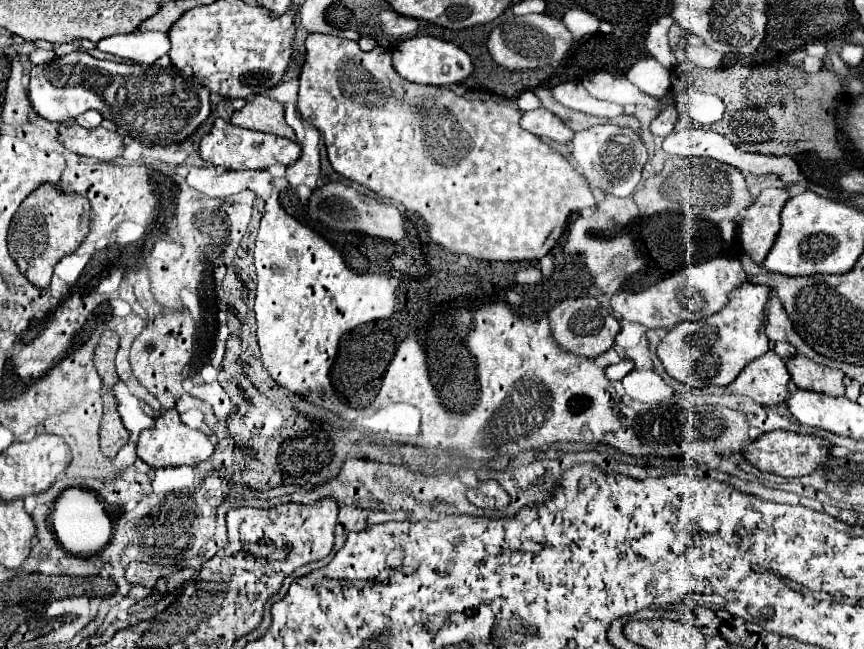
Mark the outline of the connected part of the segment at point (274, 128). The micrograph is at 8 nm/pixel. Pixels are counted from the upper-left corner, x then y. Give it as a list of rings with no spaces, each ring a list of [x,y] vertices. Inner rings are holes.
[[[264,94],[252,96],[242,110],[232,114],[230,122],[240,128],[270,132],[288,140],[296,140],[294,130],[284,120],[284,108]]]

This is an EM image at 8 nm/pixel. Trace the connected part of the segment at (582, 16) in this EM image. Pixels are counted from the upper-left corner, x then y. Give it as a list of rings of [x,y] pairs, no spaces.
[[[578,8],[568,10],[562,20],[564,20],[566,28],[572,32],[574,40],[580,40],[582,36],[594,34],[598,30],[598,24],[600,24],[600,20],[594,14],[588,14],[588,12],[578,10]]]

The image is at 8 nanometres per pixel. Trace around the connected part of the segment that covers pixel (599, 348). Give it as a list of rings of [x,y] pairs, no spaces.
[[[562,300],[558,306],[554,306],[548,314],[550,318],[550,332],[556,340],[556,344],[562,350],[574,352],[582,358],[596,358],[612,348],[616,334],[620,332],[620,322],[614,316],[606,316],[598,300]]]

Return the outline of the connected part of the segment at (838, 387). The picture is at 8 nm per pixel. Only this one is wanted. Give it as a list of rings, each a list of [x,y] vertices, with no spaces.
[[[792,356],[786,362],[792,382],[802,390],[812,390],[828,396],[844,396],[844,372],[824,368],[804,356]]]

